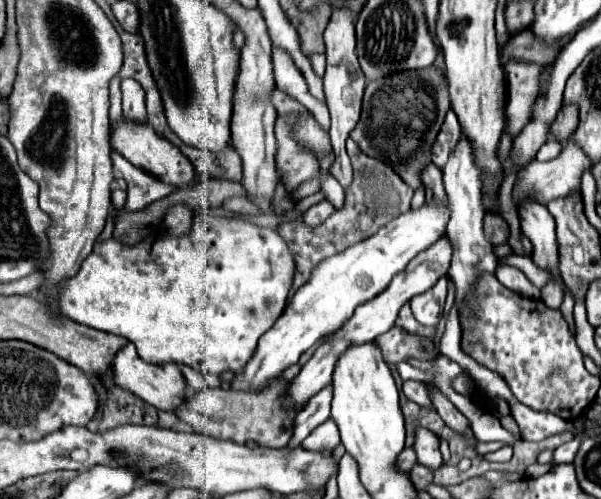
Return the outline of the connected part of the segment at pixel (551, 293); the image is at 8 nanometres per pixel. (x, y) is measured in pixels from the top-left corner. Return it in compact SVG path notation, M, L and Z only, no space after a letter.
M550 282L542 288L542 300L544 300L546 306L560 308L562 298L564 298L564 292L562 292L562 286L558 282Z

